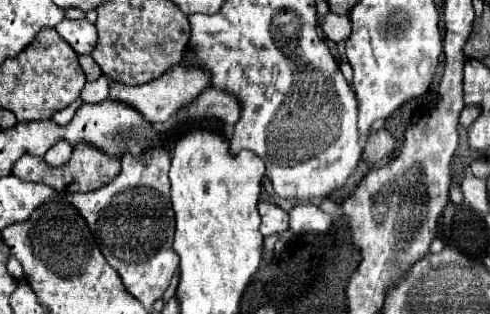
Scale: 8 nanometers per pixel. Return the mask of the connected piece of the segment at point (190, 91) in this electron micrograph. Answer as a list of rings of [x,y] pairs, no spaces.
[[[180,63],[180,65],[174,65],[174,69],[168,69],[168,73],[164,77],[160,77],[158,81],[150,81],[146,85],[128,87],[128,85],[122,85],[122,83],[110,83],[110,99],[128,103],[128,105],[136,107],[148,121],[160,123],[160,121],[166,121],[172,115],[176,115],[180,107],[184,107],[194,97],[198,97],[198,93],[204,91],[206,87],[210,87],[208,73],[204,73],[198,67],[184,67]]]

